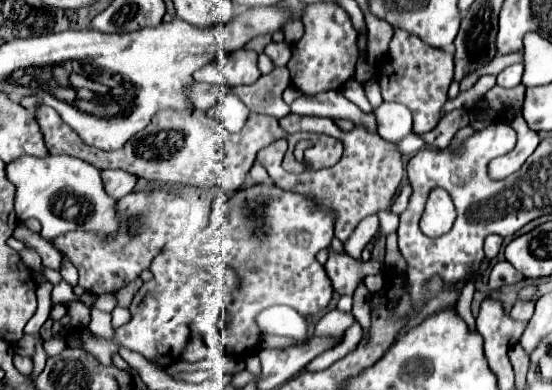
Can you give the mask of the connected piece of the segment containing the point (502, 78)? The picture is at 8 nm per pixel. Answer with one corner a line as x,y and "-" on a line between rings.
511,64
497,74
497,84
503,88
515,88
521,82
521,74
523,74
523,66

